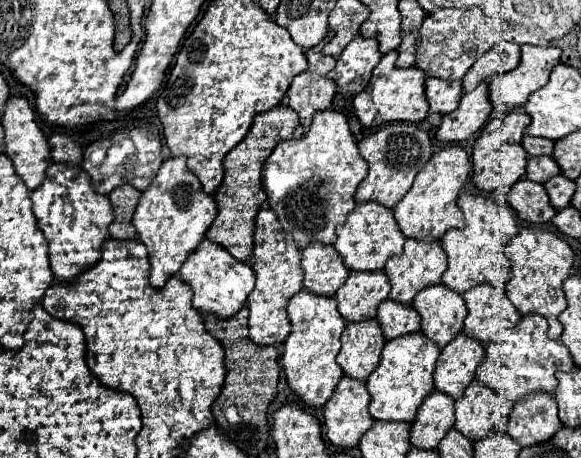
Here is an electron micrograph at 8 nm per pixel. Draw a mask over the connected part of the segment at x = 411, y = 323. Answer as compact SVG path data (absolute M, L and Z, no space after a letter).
M385 299L379 303L377 319L383 329L385 339L393 339L405 333L419 331L419 325L421 325L421 317L411 305L397 303L393 299Z

